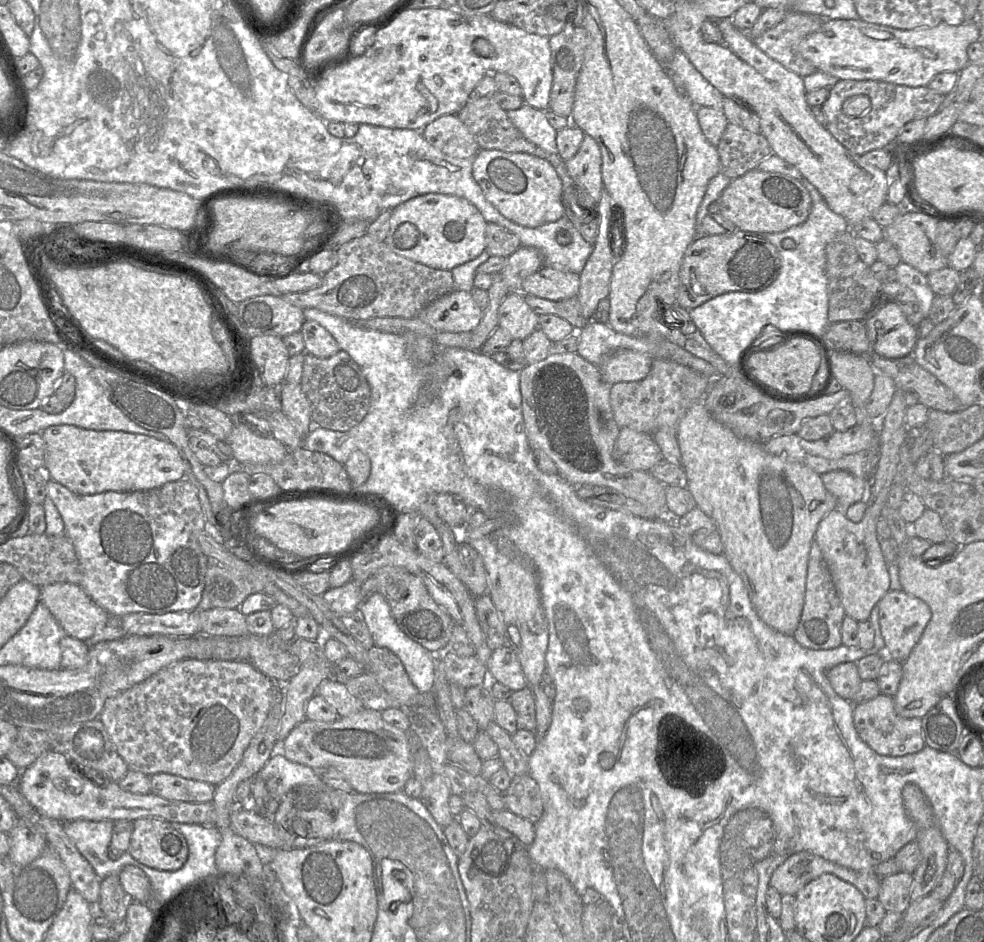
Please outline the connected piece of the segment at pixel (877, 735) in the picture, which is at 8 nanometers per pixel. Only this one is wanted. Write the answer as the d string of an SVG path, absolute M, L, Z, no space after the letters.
M880 693L875 698L853 705L853 723L861 740L883 756L904 756L925 747L920 718L903 718L896 713L894 699Z

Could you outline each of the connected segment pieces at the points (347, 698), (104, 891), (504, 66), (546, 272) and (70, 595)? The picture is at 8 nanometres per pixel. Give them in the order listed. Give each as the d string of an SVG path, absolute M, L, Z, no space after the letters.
M334 678L324 680L316 694L333 706L339 717L348 716L364 708L363 704L349 693L346 686Z
M110 875L101 880L99 909L110 922L125 920L131 901L117 875Z
M490 14L465 18L468 23L466 44L479 58L487 73L505 72L512 75L515 78L498 79L499 84L501 81L506 87L510 85L521 92L513 80L516 79L523 90L525 104L541 111L548 111L553 84L549 37L528 33L519 27L498 21Z
M542 266L523 280L520 292L550 301L566 300L577 296L579 277L580 275L576 273Z
M55 583L40 588L40 603L49 609L68 636L86 641L110 618L80 585Z

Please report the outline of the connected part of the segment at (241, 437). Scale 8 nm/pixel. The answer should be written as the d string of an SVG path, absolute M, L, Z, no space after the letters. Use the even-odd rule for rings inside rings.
M235 419L226 441L232 448L235 463L278 463L289 453L282 442L255 434L239 419Z

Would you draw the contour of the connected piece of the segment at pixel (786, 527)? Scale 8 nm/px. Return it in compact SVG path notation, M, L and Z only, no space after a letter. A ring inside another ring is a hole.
M702 398L694 402L679 421L676 427L676 439L681 454L681 467L686 475L686 488L692 494L697 507L699 507L715 522L716 530L720 534L723 544L722 554L727 558L732 569L742 579L757 615L772 629L786 635L794 635L804 606L806 577L811 544L815 538L815 533L820 521L829 512L838 508L836 498L825 488L821 475L813 471L811 468L800 463L786 461L778 456L772 455L764 449L764 443L758 443L741 438L731 429L717 422L705 408Z

